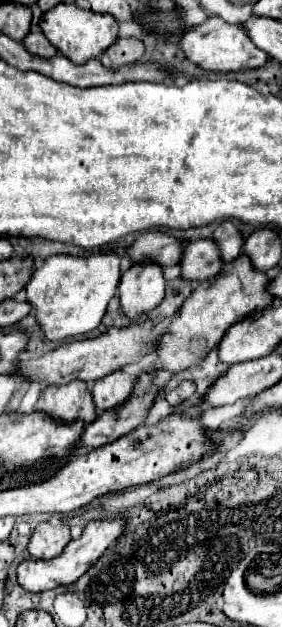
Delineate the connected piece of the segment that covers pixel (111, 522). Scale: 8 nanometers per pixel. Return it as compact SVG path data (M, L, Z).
M124 517L90 521L84 527L82 537L76 539L76 541L70 541L62 555L58 555L54 559L48 559L48 561L44 561L44 559L40 559L40 561L38 559L28 559L28 561L20 563L20 567L18 567L18 583L24 585L24 589L36 591L36 593L74 583L78 577L82 577L90 569L92 563L96 563L102 557L102 553L108 549L108 545L114 543L124 533L124 529L126 529L126 519Z

